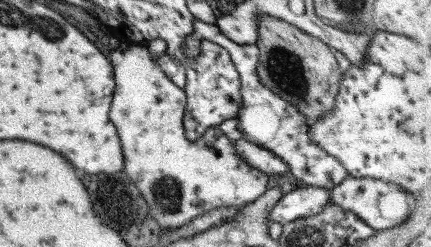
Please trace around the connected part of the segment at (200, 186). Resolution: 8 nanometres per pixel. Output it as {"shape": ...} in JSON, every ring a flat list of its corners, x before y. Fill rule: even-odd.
{"shape":[[128,44,125,50,112,50,109,53,109,62,113,66,113,80,115,80,109,120,117,128,121,144,121,156,123,156,121,172,139,192,138,196,149,210,148,216,157,222,159,228,177,228,215,208,227,206,243,208,266,192,268,175,245,164,245,160,241,160,235,154,233,141,223,132,217,133,214,127,209,127,195,141,189,141,185,137,182,123,185,93,161,72,150,58,145,45]]}

